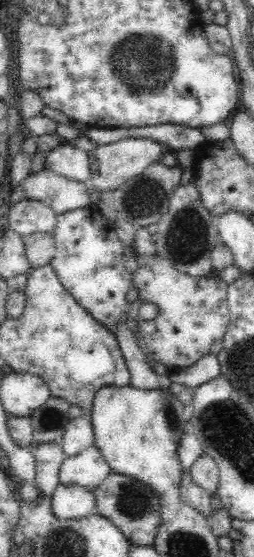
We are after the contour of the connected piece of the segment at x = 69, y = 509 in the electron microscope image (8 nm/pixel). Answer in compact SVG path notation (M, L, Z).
M60 484L52 493L52 512L60 519L86 517L95 511L95 494L80 485Z

